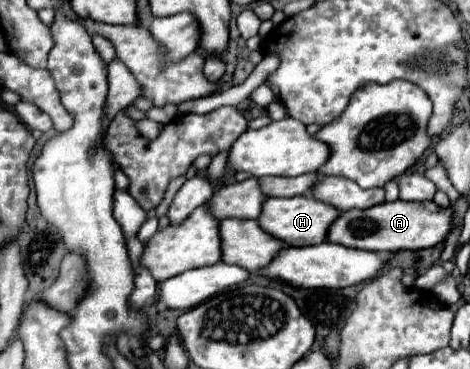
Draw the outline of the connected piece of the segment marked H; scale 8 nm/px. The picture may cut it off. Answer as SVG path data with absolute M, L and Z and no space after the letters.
M301 195L301 197L269 197L263 203L263 213L257 219L259 225L271 233L277 239L283 239L290 246L309 246L319 244L327 239L327 231L331 223L339 217L341 213L333 207L327 205L313 195Z

